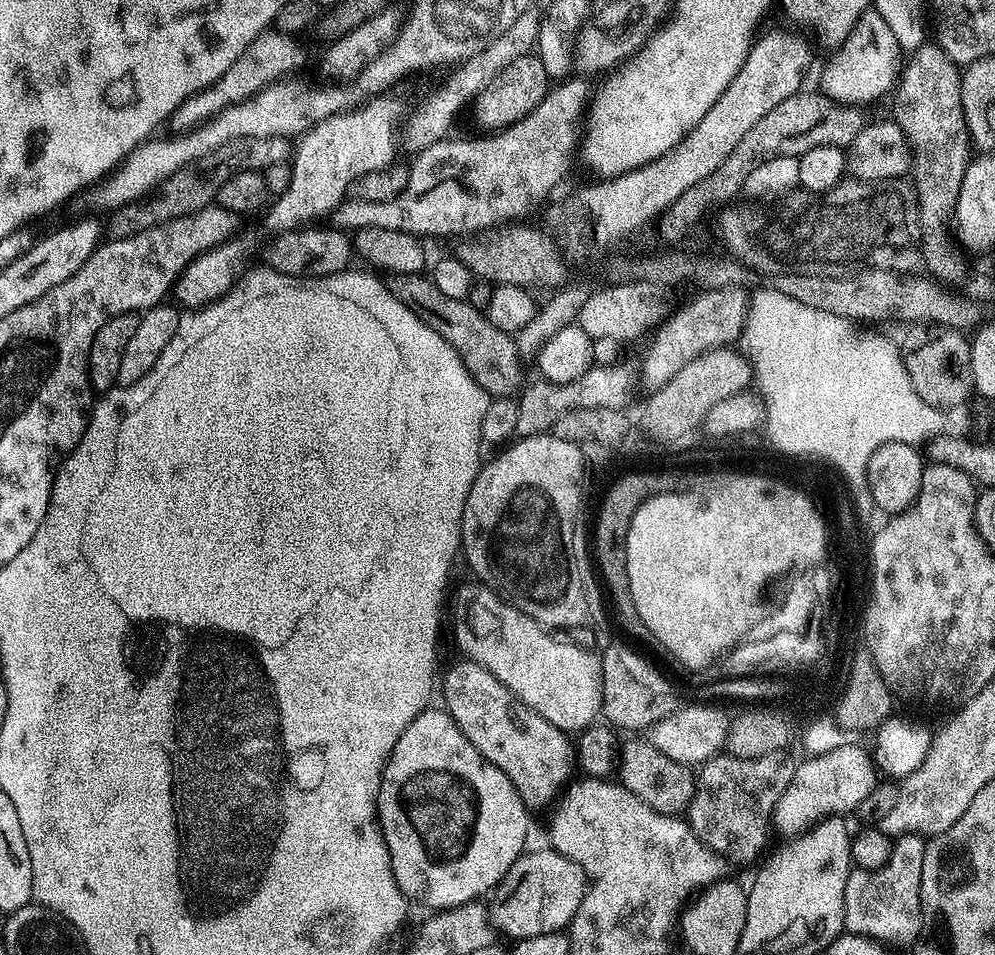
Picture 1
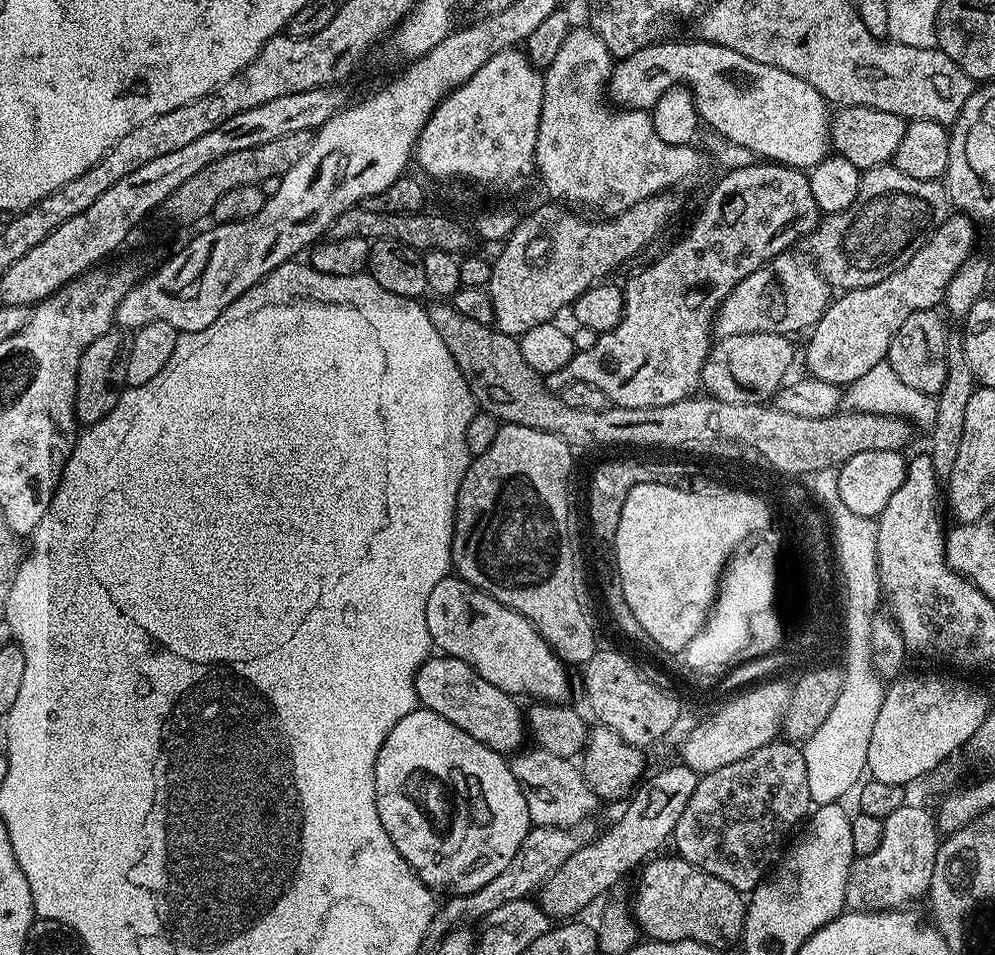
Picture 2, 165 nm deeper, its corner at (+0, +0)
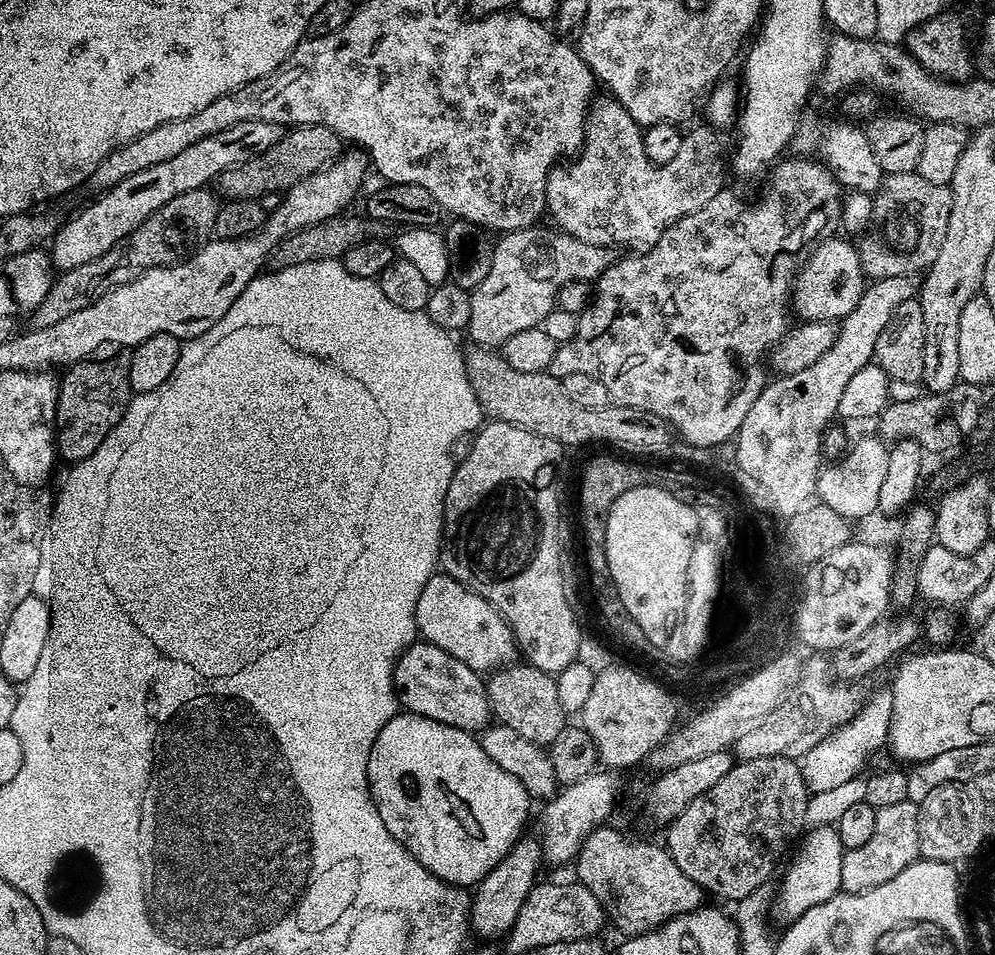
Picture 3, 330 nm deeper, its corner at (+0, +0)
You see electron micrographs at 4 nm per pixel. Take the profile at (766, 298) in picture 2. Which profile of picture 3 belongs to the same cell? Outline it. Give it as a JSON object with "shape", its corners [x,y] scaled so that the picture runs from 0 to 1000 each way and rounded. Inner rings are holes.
{"shape":[[[828,249],[816,261],[811,272],[801,284],[798,290],[798,296],[794,302],[794,323],[797,328],[804,330],[805,336],[830,335],[833,337],[843,337],[849,331],[853,331],[862,320],[862,312],[866,312],[870,301],[870,290],[864,273],[864,266],[859,254],[852,251],[836,251],[837,249]]]}

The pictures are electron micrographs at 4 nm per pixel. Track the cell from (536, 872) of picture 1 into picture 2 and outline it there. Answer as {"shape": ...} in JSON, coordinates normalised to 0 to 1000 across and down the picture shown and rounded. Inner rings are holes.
{"shape":[[[686,798],[678,799],[657,809],[655,814],[652,812],[634,830],[633,837],[626,843],[627,851],[616,861],[615,868],[592,884],[591,881],[584,883],[583,889],[569,898],[569,903],[565,903],[561,911],[557,911],[550,926],[541,934],[543,952],[550,959],[582,960],[579,958],[586,951],[593,950],[602,938],[609,937],[630,913],[638,914],[648,902],[658,897],[666,889],[663,887],[667,883],[671,884],[675,880],[681,857],[685,855],[685,850],[705,816],[696,804],[689,803]]]}

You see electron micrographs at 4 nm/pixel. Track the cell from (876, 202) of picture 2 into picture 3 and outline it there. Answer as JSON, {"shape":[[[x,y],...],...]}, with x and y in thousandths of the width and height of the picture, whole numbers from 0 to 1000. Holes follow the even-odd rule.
{"shape":[[[903,180],[895,188],[896,193],[889,192],[878,209],[879,234],[888,236],[881,243],[869,242],[862,251],[864,273],[869,290],[873,294],[922,287],[921,285],[928,286],[939,274],[939,270],[943,270],[955,237],[957,198],[954,194],[931,191],[931,186],[927,186],[922,180]]]}

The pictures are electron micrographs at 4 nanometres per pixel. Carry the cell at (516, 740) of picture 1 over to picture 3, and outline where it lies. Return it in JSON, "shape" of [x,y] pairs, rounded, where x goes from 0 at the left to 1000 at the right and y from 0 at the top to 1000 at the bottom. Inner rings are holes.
{"shape":[[[415,672],[398,690],[398,698],[394,701],[394,719],[398,723],[401,740],[407,746],[436,752],[448,760],[467,764],[487,761],[486,749],[489,751],[492,742],[489,736],[478,737],[478,729],[485,730],[488,725],[483,705],[456,689],[447,679],[429,672]]]}

